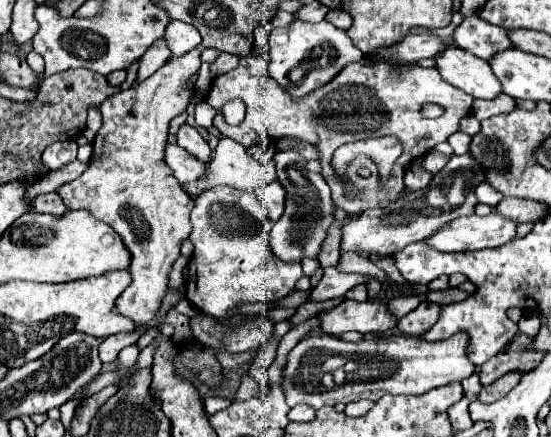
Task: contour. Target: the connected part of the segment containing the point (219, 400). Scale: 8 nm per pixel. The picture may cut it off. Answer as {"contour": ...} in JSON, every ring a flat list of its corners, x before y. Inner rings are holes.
{"contour":[[207,397,207,399,205,399,205,411,207,411,207,415,213,415,213,413,217,413,219,409,225,409,229,403,231,403,231,401,227,401,227,399,223,399,223,397]]}

